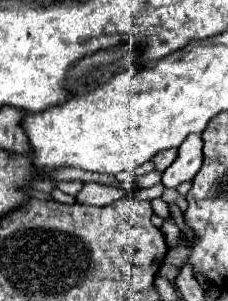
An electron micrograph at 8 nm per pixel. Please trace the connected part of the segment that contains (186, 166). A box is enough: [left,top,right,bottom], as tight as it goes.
[163,135,203,187]

